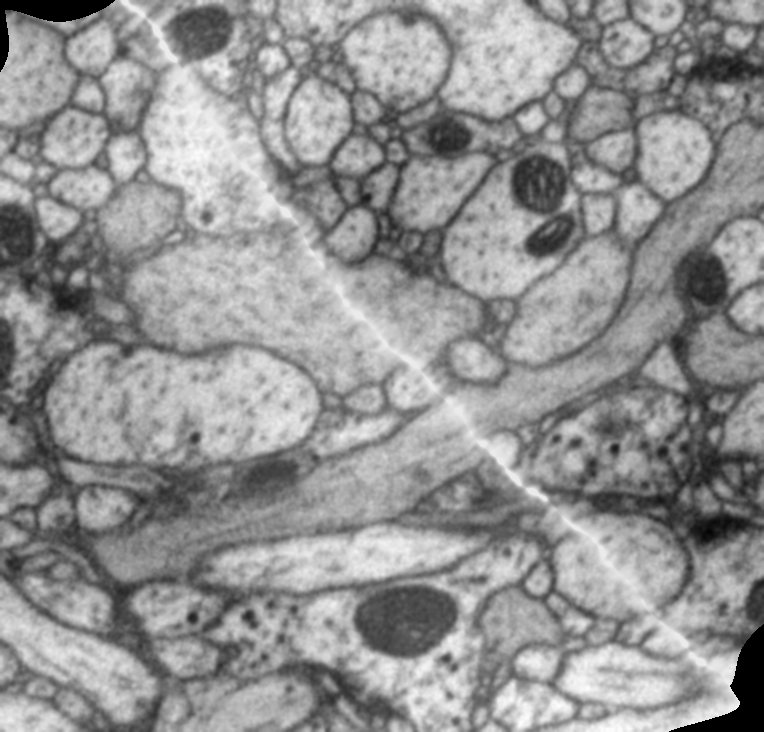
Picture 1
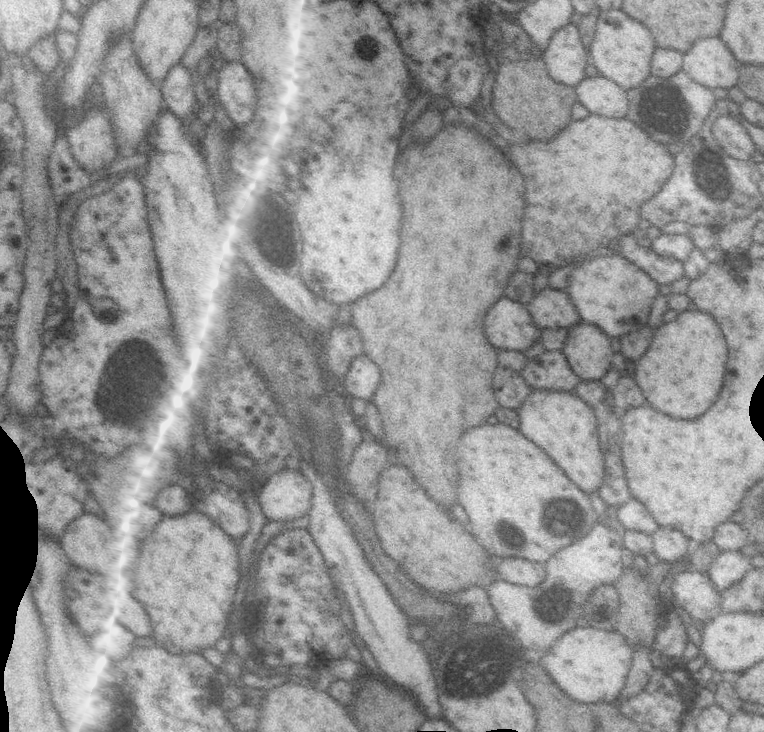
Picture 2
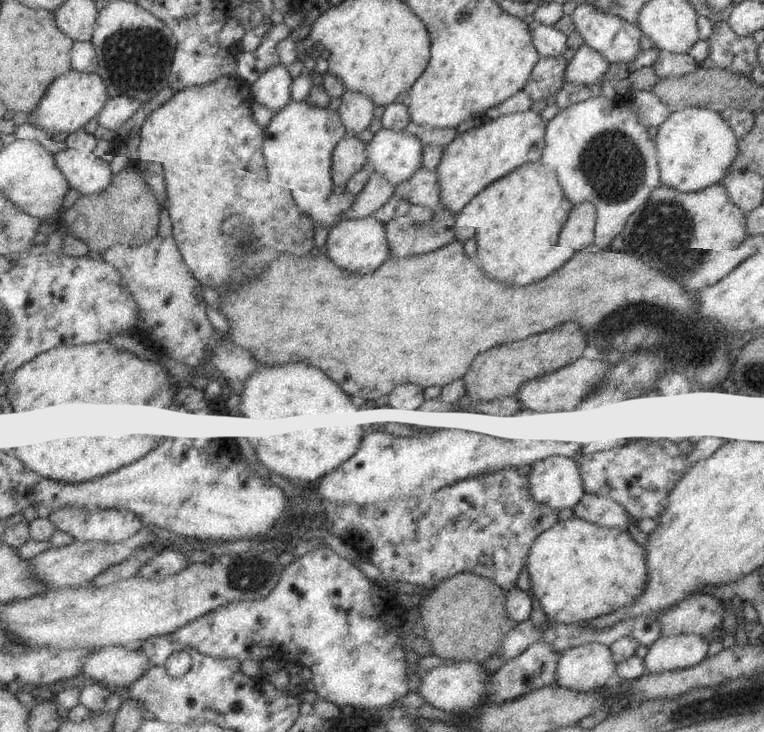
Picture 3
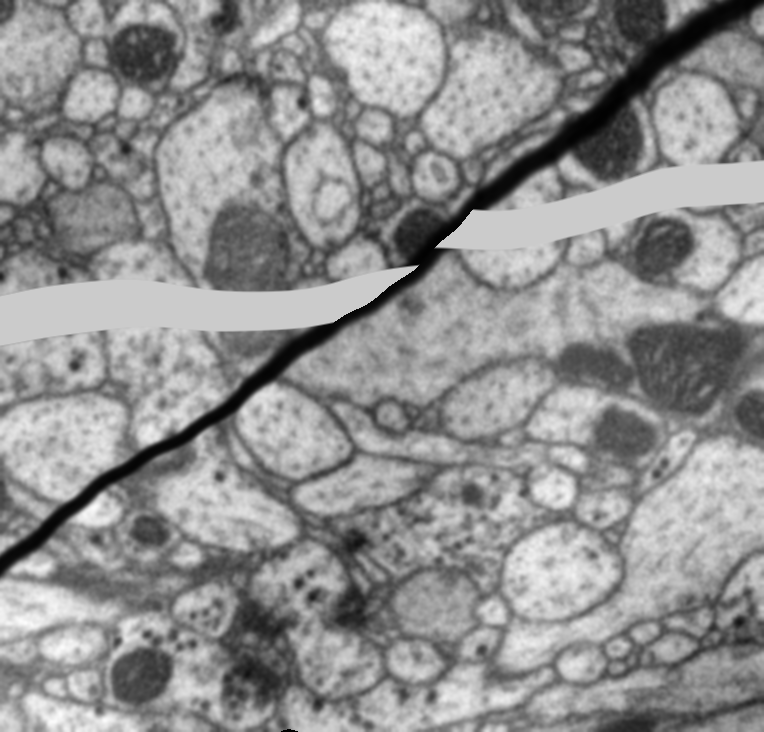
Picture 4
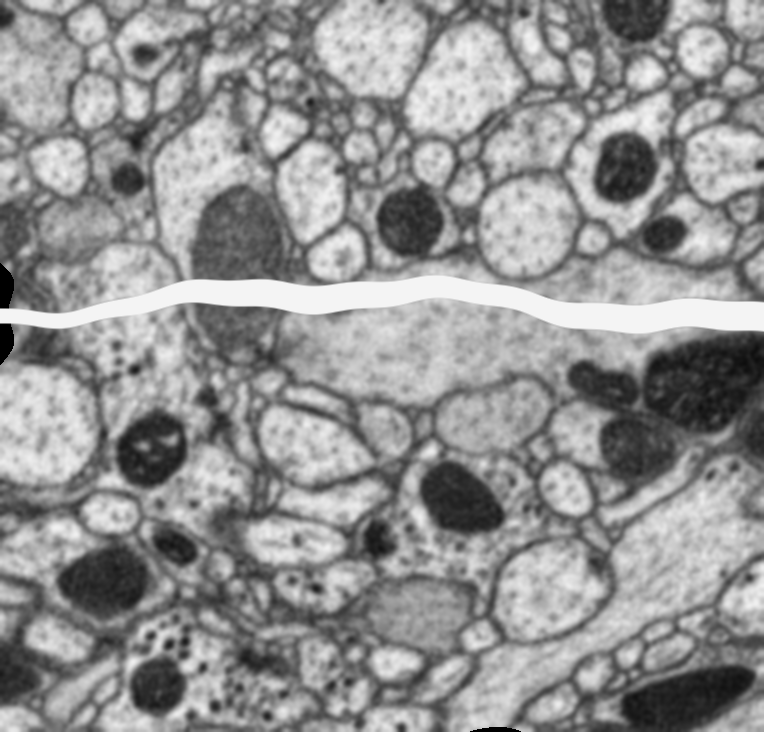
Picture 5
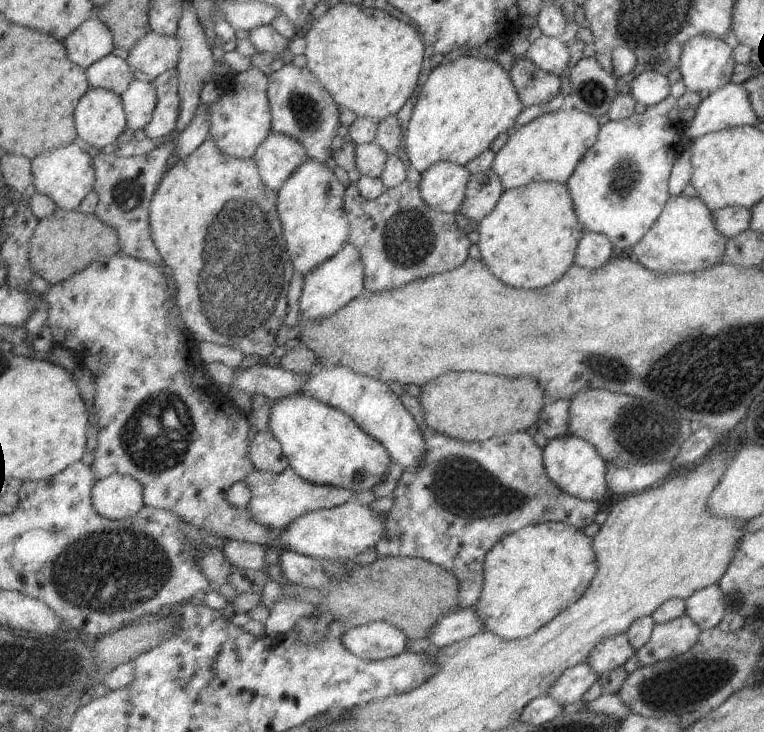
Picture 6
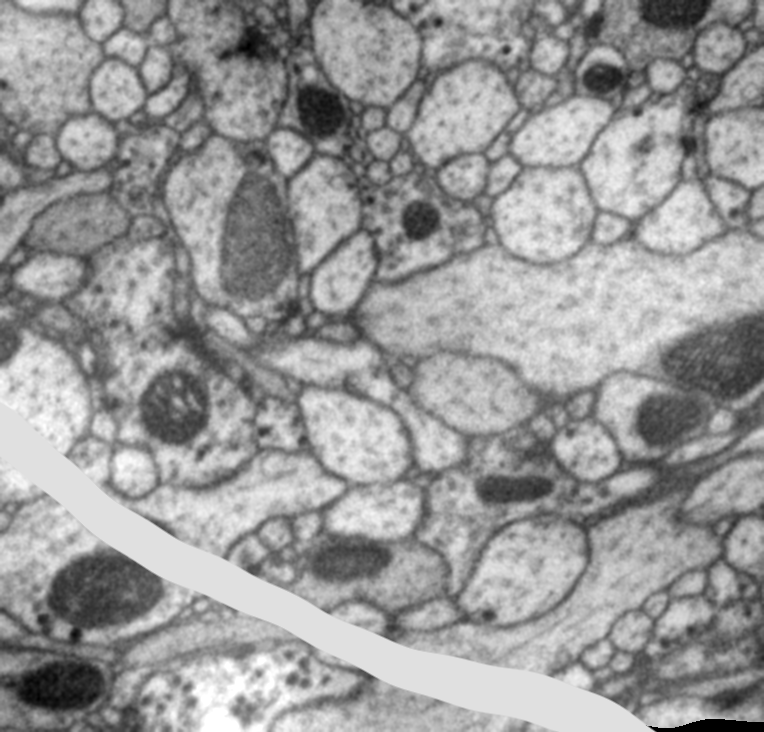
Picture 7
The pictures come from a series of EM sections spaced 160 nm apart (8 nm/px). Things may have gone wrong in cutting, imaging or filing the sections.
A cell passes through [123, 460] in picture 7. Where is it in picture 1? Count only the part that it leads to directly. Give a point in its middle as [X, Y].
[99, 509]

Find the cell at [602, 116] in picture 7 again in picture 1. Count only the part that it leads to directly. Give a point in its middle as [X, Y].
[430, 190]

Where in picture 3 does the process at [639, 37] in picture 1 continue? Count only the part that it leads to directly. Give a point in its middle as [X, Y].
[587, 66]

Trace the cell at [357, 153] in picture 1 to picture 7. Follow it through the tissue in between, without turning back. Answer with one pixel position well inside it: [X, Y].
[462, 178]

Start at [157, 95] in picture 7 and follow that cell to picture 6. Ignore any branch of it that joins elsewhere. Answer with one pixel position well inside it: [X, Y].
[165, 123]

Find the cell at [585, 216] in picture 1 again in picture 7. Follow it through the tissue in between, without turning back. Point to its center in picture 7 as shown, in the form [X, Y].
[607, 227]

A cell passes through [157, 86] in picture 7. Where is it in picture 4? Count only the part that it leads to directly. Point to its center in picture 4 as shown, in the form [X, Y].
[139, 103]

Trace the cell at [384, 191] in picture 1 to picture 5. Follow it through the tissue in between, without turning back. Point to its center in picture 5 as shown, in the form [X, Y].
[464, 191]

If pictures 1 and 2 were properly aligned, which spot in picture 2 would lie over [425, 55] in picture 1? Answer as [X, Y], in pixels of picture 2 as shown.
[690, 404]

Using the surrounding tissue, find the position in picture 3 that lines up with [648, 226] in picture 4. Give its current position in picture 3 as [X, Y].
[643, 207]

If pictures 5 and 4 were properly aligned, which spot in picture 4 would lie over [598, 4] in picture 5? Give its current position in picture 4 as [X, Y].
[613, 15]

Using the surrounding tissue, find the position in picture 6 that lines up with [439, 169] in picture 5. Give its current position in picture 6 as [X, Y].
[439, 185]

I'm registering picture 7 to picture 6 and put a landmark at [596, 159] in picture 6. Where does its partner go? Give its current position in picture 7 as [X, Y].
[603, 144]

